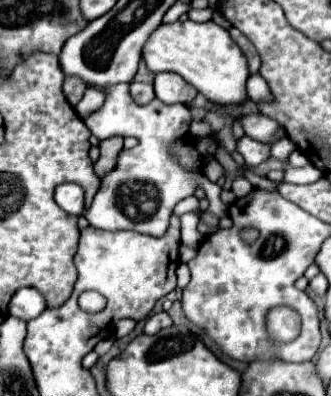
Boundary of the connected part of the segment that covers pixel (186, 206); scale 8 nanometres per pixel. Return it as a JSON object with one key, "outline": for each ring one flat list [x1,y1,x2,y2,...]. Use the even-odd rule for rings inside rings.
{"outline":[[189,196,189,198,185,198,185,200,181,200,179,204,177,204,177,208,175,208,175,214,185,214,186,212,197,212,201,213,199,208,199,200,195,198,195,196]]}

